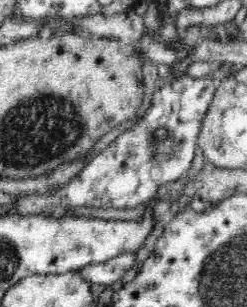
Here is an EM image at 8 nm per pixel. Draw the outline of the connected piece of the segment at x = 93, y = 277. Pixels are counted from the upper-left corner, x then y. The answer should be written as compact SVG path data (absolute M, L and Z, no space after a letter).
M127 251L119 253L117 257L112 257L103 263L89 263L79 269L73 269L73 273L79 274L83 280L91 283L109 285L121 280L123 273L135 265L137 251Z

